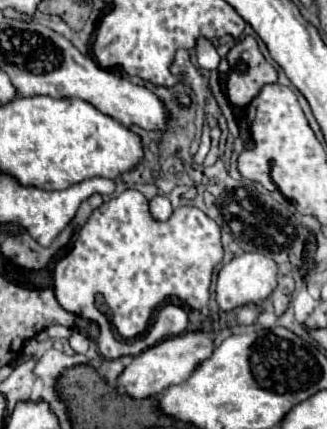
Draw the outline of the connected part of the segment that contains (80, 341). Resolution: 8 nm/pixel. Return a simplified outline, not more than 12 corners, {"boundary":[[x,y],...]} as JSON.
{"boundary":[[73,330],[69,344],[77,354],[85,354],[89,338],[83,330]]}

